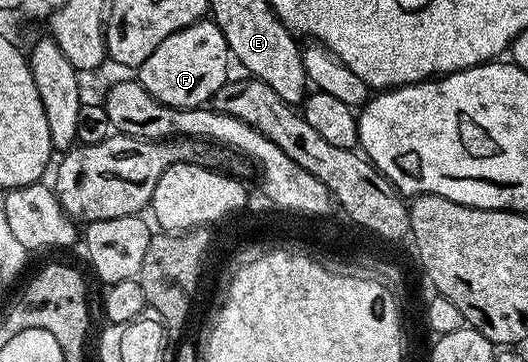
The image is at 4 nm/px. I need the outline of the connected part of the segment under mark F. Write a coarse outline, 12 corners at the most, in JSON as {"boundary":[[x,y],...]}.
{"boundary":[[212,20],[167,36],[139,81],[171,108],[201,108],[230,81]]}

